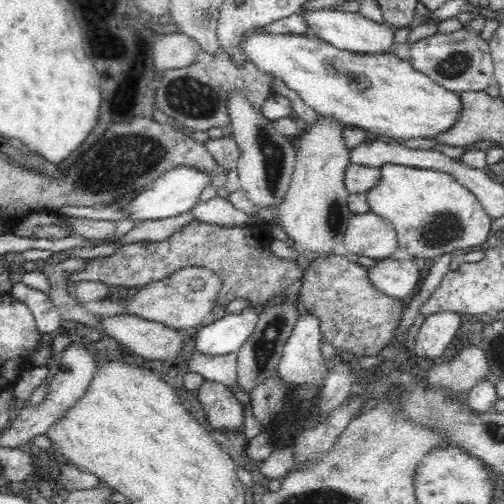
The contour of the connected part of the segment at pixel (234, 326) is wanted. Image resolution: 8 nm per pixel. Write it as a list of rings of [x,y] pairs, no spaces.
[[[246,310],[242,314],[226,314],[224,318],[214,320],[212,324],[208,324],[204,328],[201,326],[197,328],[195,346],[206,357],[220,357],[231,353],[238,353],[239,348],[242,348],[242,344],[252,336],[256,322],[258,322],[258,314],[256,311]]]

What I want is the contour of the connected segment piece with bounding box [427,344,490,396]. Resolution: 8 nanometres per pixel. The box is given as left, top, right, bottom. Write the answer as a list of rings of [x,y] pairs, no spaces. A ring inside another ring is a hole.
[[[470,344],[454,360],[433,365],[427,370],[427,375],[430,381],[440,381],[453,392],[460,392],[464,396],[480,382],[480,378],[490,376],[490,372],[486,354],[480,345]]]

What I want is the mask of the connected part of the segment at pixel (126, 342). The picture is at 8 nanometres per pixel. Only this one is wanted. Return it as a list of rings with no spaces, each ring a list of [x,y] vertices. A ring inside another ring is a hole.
[[[124,313],[110,316],[98,314],[96,319],[102,323],[100,328],[104,334],[116,340],[120,345],[128,347],[142,359],[178,362],[178,358],[181,358],[182,354],[184,354],[185,343],[180,332],[172,331],[166,325],[160,324],[160,322],[142,320],[137,316]]]

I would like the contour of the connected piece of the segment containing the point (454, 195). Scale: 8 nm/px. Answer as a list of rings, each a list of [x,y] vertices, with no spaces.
[[[392,163],[380,168],[377,185],[365,193],[370,211],[394,227],[397,248],[428,262],[461,248],[486,242],[490,232],[489,214],[474,193],[454,176],[434,169],[412,168]]]

